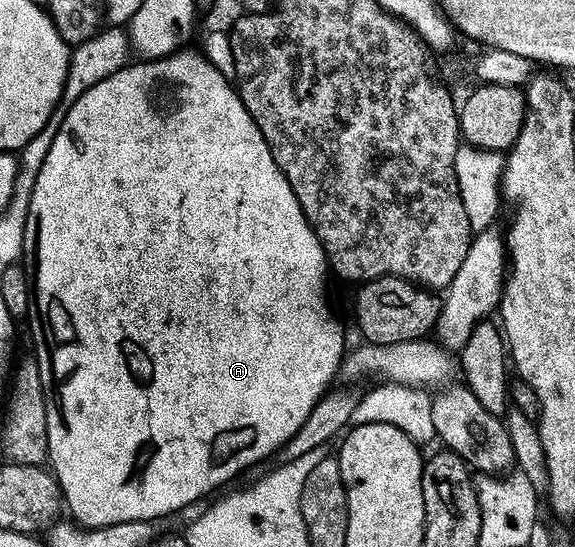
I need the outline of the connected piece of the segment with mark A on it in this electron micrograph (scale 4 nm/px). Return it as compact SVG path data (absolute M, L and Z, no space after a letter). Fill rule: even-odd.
M179 49L179 50L177 50L177 51L175 51L175 52L174 52L174 54L173 54L173 55L167 55L167 56L165 56L165 57L163 57L163 58L160 58L160 59L156 59L156 60L153 60L153 61L138 61L138 62L142 62L142 63L135 63L135 61L134 61L134 62L131 62L131 63L130 63L130 64L129 64L129 65L127 65L127 66L124 66L124 67L122 67L122 68L120 68L120 70L119 70L119 71L116 71L116 72L114 72L114 73L112 73L112 75L111 75L111 76L108 76L108 77L104 77L104 79L103 79L103 80L102 80L102 81L100 81L100 82L99 82L99 83L98 83L98 84L96 84L96 85L92 85L92 87L91 87L91 88L88 88L88 90L87 90L87 91L86 91L86 92L84 92L84 93L83 93L83 95L82 95L82 96L81 96L81 97L79 97L79 99L78 99L78 100L77 100L77 101L76 101L76 102L75 102L75 104L74 104L74 105L72 105L72 107L71 107L71 108L70 108L70 109L68 109L68 113L67 113L67 115L66 115L66 116L65 116L65 117L64 117L64 119L63 119L63 124L62 124L62 125L60 125L60 129L59 129L59 132L58 132L58 133L56 133L56 137L54 137L54 138L53 138L53 140L52 140L52 145L50 145L50 146L49 146L49 148L48 148L48 153L47 153L47 156L46 156L46 157L44 157L44 159L43 159L43 164L42 164L42 165L40 165L40 169L39 169L39 175L38 175L38 176L37 176L37 177L36 177L36 181L35 181L35 187L34 187L34 188L33 188L33 189L32 189L32 195L31 195L31 204L30 204L30 205L28 205L28 213L27 213L27 225L26 225L26 228L25 228L25 229L24 229L24 243L23 243L23 251L22 251L22 255L21 255L21 258L20 258L20 263L21 263L21 266L23 266L23 267L25 267L25 269L26 269L26 276L27 276L27 277L28 277L28 281L29 281L29 282L30 282L30 298L31 298L31 300L30 300L30 314L29 314L29 316L28 316L28 322L30 322L30 331L31 331L31 333L32 333L32 334L34 334L34 351L32 351L32 355L33 355L33 358L35 358L35 359L37 359L37 360L38 360L38 368L39 368L39 369L40 369L40 381L41 381L41 382L42 382L42 384L43 384L43 385L44 385L44 393L45 393L45 394L46 394L46 407L47 407L47 449L48 449L48 451L49 451L49 458L48 458L48 467L49 467L49 470L50 470L50 471L51 471L51 472L52 472L52 474L53 474L53 476L54 476L54 478L55 478L55 479L57 479L57 480L58 480L58 488L59 488L59 489L61 489L61 491L62 491L62 498L63 498L63 500L64 500L64 503L65 503L65 506L66 506L66 507L67 507L67 508L68 508L68 511L69 511L69 507L70 507L70 511L71 511L71 513L72 513L72 514L74 514L74 515L75 515L75 516L74 516L74 515L71 515L71 516L73 516L73 518L74 518L74 519L75 519L75 520L77 520L77 522L78 522L78 523L79 523L79 524L81 524L81 526L83 526L83 527L85 527L85 528L87 528L87 529L89 529L89 528L91 528L91 527L107 527L107 526L108 526L108 525L112 525L112 524L113 524L113 523L141 523L141 522L143 522L143 521L155 521L155 520L154 520L154 519L158 519L158 518L160 518L160 517L161 517L161 515L170 515L170 514L172 514L172 513L173 513L173 511L182 511L182 510L184 510L184 509L185 509L185 507L186 507L186 506L188 506L188 505L189 505L189 503L194 503L194 502L196 502L196 501L197 501L197 499L202 499L202 498L204 498L204 497L205 497L205 495L206 495L206 494L208 494L208 493L209 493L209 491L214 491L214 490L216 490L216 489L217 489L217 487L222 487L222 486L224 486L224 485L225 485L225 483L226 483L226 482L228 482L228 481L229 481L229 479L234 479L234 478L236 478L236 477L237 477L237 475L238 475L238 474L240 474L240 473L241 473L241 471L242 471L242 470L244 470L244 469L245 469L245 467L250 467L250 466L252 466L252 465L253 465L253 463L258 463L258 462L260 462L260 461L261 461L261 459L266 459L266 458L268 458L268 457L269 457L269 455L270 455L270 458L271 458L271 456L273 456L273 455L274 455L274 454L275 454L275 453L277 453L277 451L278 451L278 450L280 450L280 448L281 448L281 447L282 447L282 446L283 446L283 445L285 445L285 443L286 443L286 442L287 442L287 441L289 441L289 439L290 439L290 438L291 438L291 437L293 437L293 435L295 435L295 433L297 433L297 432L298 432L298 431L299 431L299 429L300 429L300 428L301 428L301 427L302 427L302 426L303 426L303 425L304 425L304 421L305 421L305 420L306 420L306 418L307 418L307 417L308 417L308 416L310 416L310 414L311 414L311 413L312 413L312 409L313 409L313 408L314 408L314 407L315 407L315 405L316 405L316 404L318 404L318 403L319 403L319 402L320 402L320 400L322 400L322 396L323 396L323 395L325 395L325 394L327 394L327 392L329 392L329 391L330 391L330 390L331 390L331 387L332 387L332 384L330 384L330 382L332 382L332 381L333 381L333 379L334 379L334 375L335 375L335 379L336 379L336 376L337 376L337 375L338 375L338 374L339 374L339 371L340 371L340 368L341 368L341 366L342 366L342 361L343 361L343 358L344 358L344 350L343 350L343 351L342 351L342 327L341 327L341 325L340 325L340 324L338 324L338 319L337 319L337 317L336 317L336 316L334 316L334 311L333 311L333 309L332 309L332 308L330 308L330 299L329 299L329 297L328 297L328 296L326 296L326 275L327 275L327 276L328 276L328 264L327 264L327 262L326 262L326 248L325 248L325 247L323 247L323 245L322 245L322 243L321 243L321 242L320 242L320 240L319 240L319 239L318 239L318 238L317 238L317 237L316 237L316 233L315 233L315 232L314 232L314 230L312 230L312 229L311 229L311 228L310 228L310 226L309 226L309 225L308 225L308 221L307 221L307 220L306 220L306 218L305 218L305 217L304 217L304 209L300 209L300 201L296 201L296 193L292 193L292 185L288 185L288 181L287 181L287 180L286 180L286 178L285 178L285 177L284 177L284 173L283 173L283 172L282 172L282 171L281 171L281 169L280 169L280 168L279 168L279 167L278 167L278 166L277 166L277 165L276 165L276 161L275 161L275 160L274 160L274 158L273 158L273 157L272 157L272 153L271 153L271 152L270 152L270 150L269 150L269 149L268 149L268 141L264 141L264 137L263 137L263 136L262 136L262 134L261 134L261 133L260 133L260 129L259 129L259 128L258 128L258 126L257 126L257 125L256 125L256 121L255 121L255 120L254 120L254 119L253 119L253 118L252 118L252 116L250 116L250 114L249 114L249 113L248 113L248 109L247 109L247 108L246 108L246 106L245 106L245 105L244 105L244 104L243 104L243 103L242 103L242 99L241 99L241 98L240 98L240 97L239 97L239 96L238 96L238 93L237 93L237 90L236 90L236 87L235 87L235 84L234 84L234 83L233 83L233 82L231 82L231 80L230 80L230 79L229 79L229 78L227 78L227 76L225 76L225 75L222 75L222 74L221 74L221 73L220 73L220 69L216 69L216 65L212 65L212 64L211 64L211 63L210 63L210 62L209 62L209 60L207 60L207 59L206 59L206 57L205 57L205 54L203 54L203 52L202 52L202 51L201 51L201 50L198 50L198 49L195 49L195 51L186 51L186 50L190 50L190 49Z

